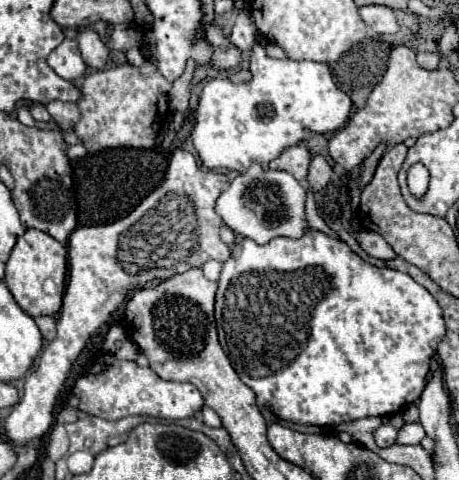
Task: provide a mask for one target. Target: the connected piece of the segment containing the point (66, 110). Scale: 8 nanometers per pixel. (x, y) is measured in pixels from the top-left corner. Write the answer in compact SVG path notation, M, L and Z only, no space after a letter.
M50 101L48 103L48 111L52 115L52 119L66 131L72 129L74 121L78 121L80 113L78 107L74 103L62 103L62 101Z

